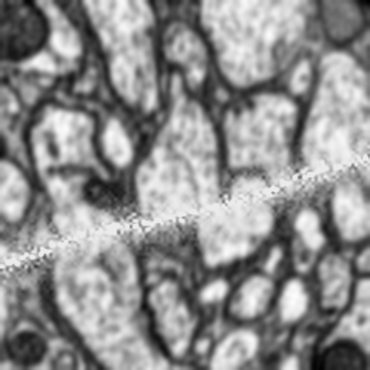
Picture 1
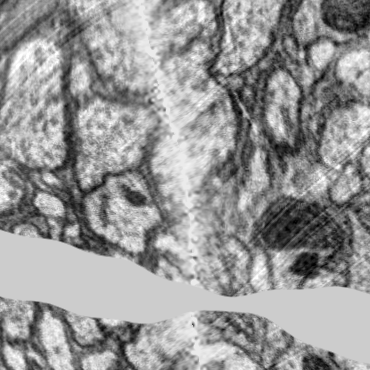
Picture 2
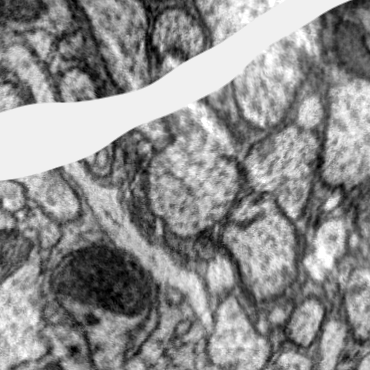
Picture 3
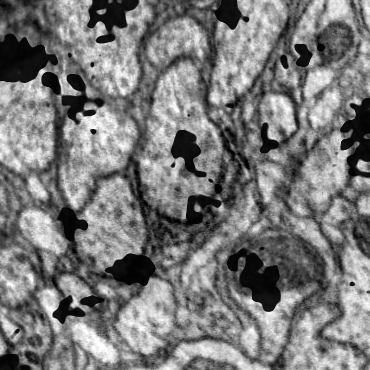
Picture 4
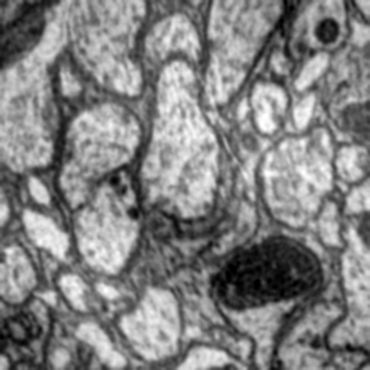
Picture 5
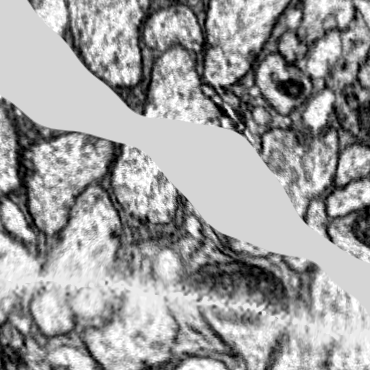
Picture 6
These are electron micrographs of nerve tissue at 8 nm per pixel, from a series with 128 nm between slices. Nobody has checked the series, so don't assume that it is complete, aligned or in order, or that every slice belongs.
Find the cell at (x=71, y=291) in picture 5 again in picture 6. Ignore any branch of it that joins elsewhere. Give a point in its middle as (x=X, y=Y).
(x=53, y=317)

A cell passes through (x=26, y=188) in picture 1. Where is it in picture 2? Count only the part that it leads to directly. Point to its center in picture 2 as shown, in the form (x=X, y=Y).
(x=350, y=185)

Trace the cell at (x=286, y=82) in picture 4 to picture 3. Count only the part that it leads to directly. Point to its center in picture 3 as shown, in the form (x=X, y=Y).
(x=69, y=48)

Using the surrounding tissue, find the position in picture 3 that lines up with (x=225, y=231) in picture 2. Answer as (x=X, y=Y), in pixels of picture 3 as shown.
(x=159, y=277)

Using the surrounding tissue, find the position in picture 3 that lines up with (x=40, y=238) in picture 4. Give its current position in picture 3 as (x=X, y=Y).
(x=332, y=256)

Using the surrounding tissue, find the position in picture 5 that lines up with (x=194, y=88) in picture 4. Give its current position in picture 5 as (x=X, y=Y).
(x=193, y=89)

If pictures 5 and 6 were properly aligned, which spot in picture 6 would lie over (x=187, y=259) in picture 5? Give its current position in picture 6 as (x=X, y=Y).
(x=156, y=266)

